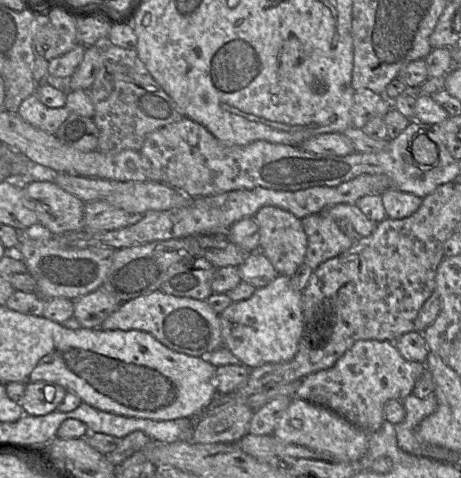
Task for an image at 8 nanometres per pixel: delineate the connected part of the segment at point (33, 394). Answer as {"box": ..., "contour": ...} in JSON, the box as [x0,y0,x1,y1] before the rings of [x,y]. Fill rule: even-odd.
{"box":[20,382,67,416],"contour":[[[48,382],[30,383],[25,387],[20,406],[24,414],[30,416],[45,416],[56,411],[67,393],[64,387]]]}

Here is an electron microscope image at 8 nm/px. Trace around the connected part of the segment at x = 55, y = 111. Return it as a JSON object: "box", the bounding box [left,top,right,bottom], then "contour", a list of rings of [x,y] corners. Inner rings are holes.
{"box":[17,94,70,135],"contour":[[[35,94],[22,101],[17,111],[24,121],[53,135],[70,113],[65,107],[49,108],[45,106]]]}

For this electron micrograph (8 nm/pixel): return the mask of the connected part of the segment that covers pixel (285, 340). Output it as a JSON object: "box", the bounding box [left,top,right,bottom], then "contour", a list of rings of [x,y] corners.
{"box":[219,275,303,370],"contour":[[[278,275],[265,287],[256,288],[249,299],[232,302],[219,314],[223,346],[250,370],[266,363],[289,361],[297,352],[303,311],[301,292],[293,288],[290,278]]]}

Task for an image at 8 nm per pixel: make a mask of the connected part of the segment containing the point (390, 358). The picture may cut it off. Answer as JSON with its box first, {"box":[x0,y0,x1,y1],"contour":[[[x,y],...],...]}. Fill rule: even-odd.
{"box":[294,340,425,434],"contour":[[[359,340],[331,368],[305,377],[294,398],[325,407],[372,434],[386,420],[386,402],[390,399],[402,401],[412,394],[417,380],[425,371],[425,363],[405,360],[394,342]]]}

